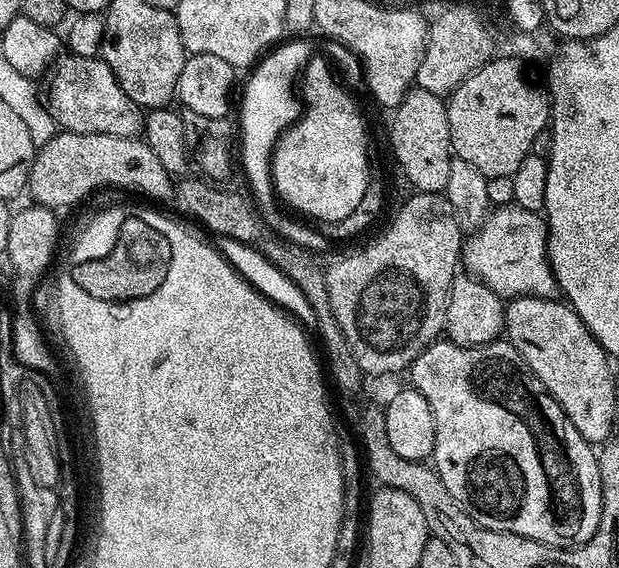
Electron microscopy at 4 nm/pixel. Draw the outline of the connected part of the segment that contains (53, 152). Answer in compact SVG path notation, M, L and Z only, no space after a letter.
M71 130L55 133L48 144L44 144L34 155L34 166L30 170L28 194L39 206L74 206L81 198L89 196L93 190L101 186L119 186L122 190L135 190L146 198L166 198L172 194L172 175L156 160L156 152L148 148L148 144L141 137L121 138L111 134L81 134Z

